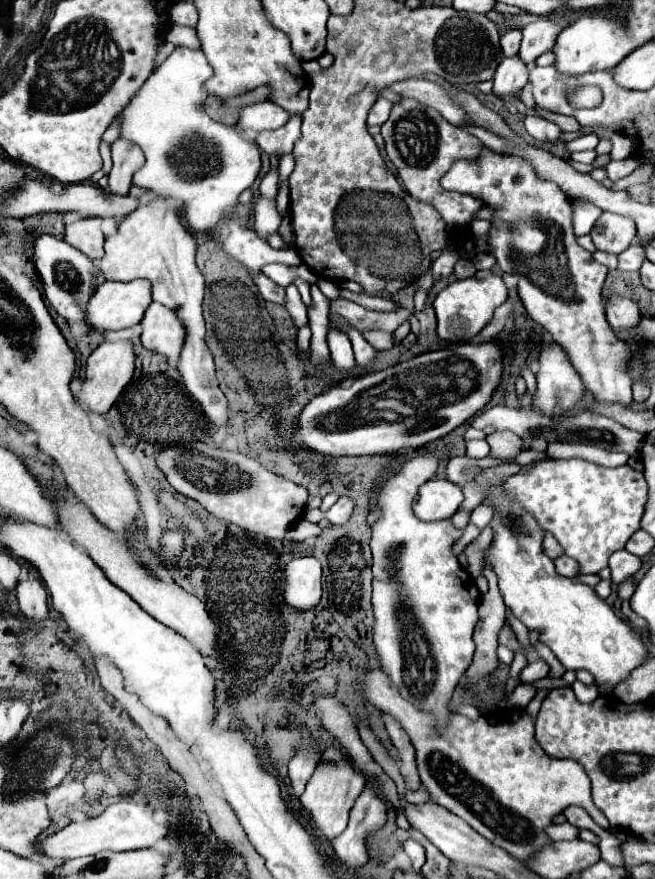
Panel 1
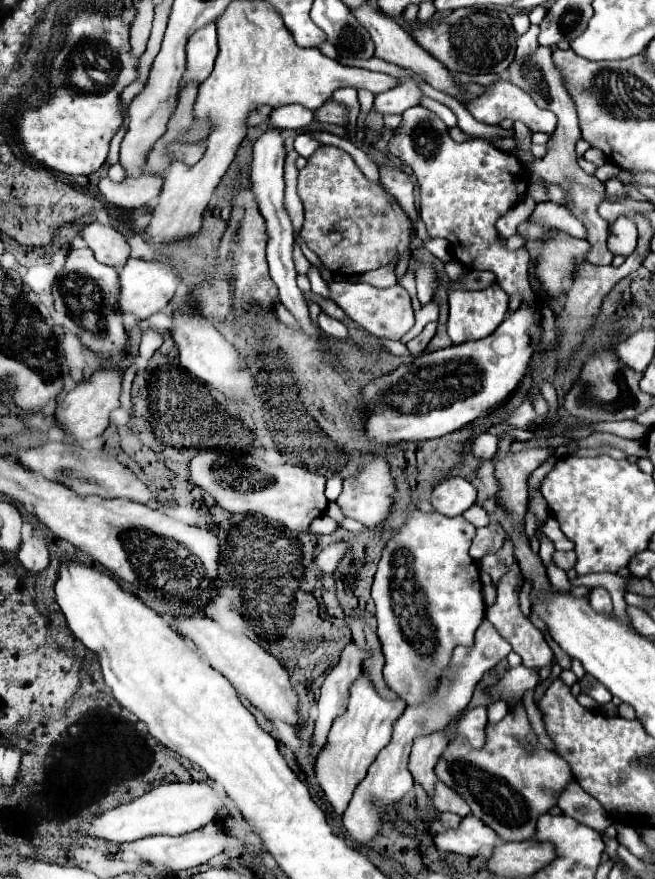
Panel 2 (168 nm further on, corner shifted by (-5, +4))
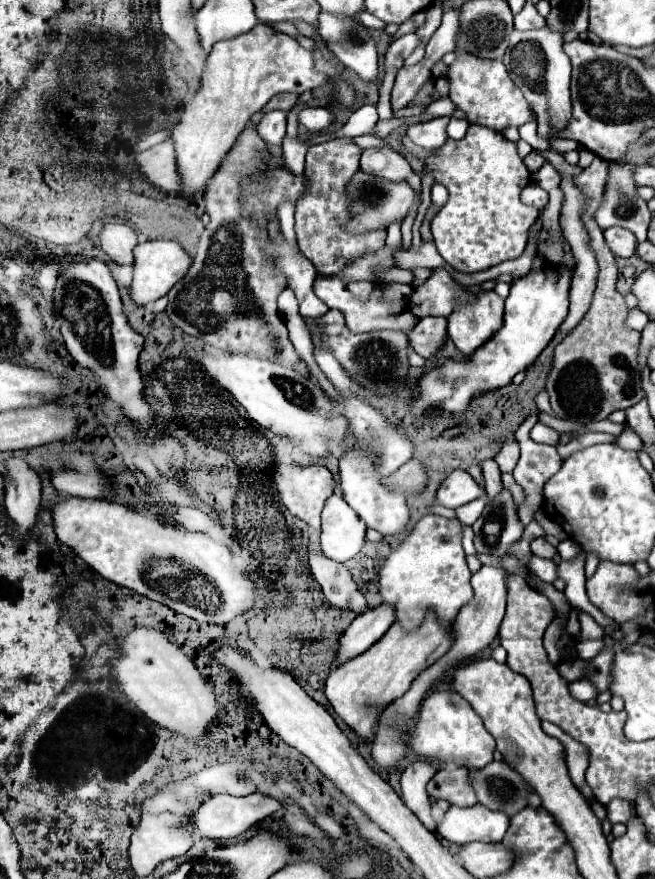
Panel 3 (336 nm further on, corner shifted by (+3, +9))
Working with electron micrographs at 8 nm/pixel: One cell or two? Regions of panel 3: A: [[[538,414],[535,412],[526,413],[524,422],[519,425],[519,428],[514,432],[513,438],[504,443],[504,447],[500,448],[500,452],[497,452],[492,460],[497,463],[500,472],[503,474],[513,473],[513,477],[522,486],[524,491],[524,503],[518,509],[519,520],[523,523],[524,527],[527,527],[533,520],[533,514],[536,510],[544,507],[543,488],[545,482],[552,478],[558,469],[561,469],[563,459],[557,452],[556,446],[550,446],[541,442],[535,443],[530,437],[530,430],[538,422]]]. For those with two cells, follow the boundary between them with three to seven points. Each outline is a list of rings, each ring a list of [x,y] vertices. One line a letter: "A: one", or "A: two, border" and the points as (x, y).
A: two, border (513, 437), (519, 447), (519, 456), (512, 470), (513, 472)

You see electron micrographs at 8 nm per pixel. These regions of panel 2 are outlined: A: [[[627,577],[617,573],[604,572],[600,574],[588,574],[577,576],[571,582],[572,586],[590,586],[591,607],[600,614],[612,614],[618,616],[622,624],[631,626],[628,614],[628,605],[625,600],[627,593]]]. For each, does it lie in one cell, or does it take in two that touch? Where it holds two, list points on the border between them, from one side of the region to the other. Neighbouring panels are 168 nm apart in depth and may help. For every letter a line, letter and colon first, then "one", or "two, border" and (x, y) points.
A: two, border (591, 587), (600, 585), (608, 591), (613, 612)

